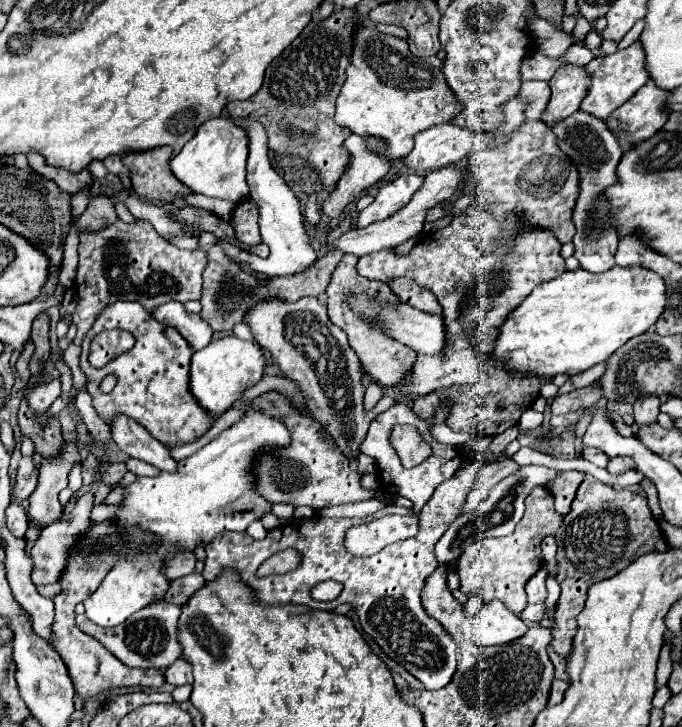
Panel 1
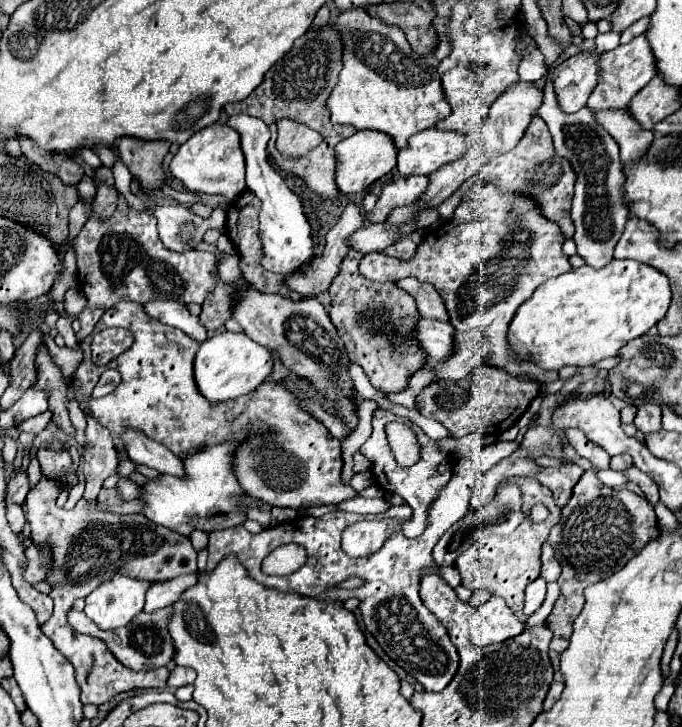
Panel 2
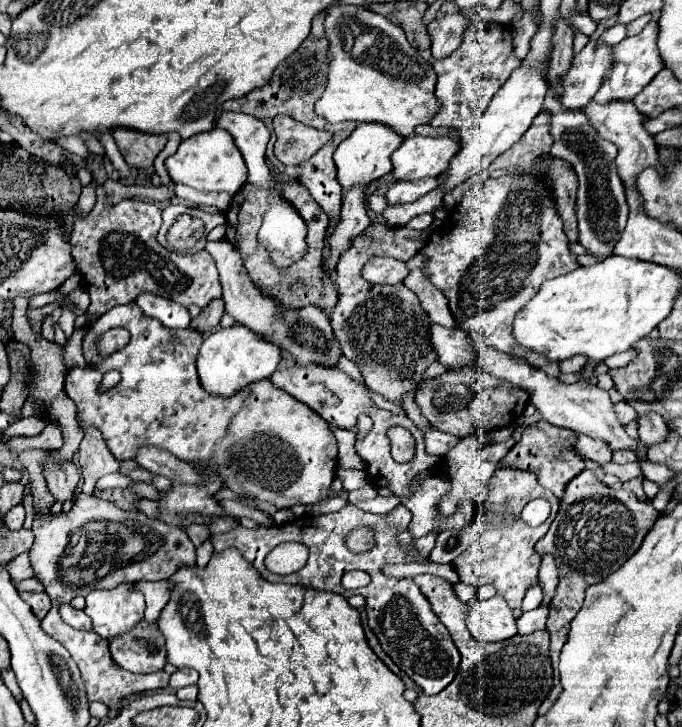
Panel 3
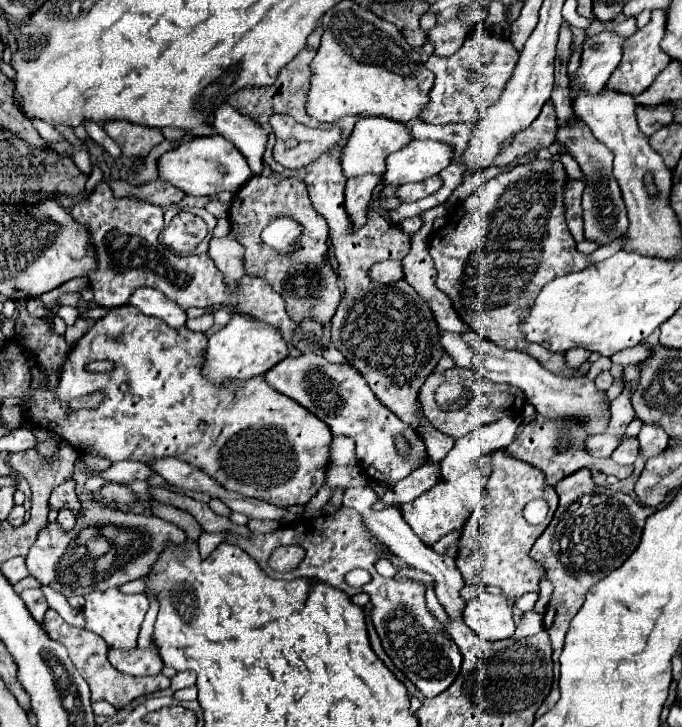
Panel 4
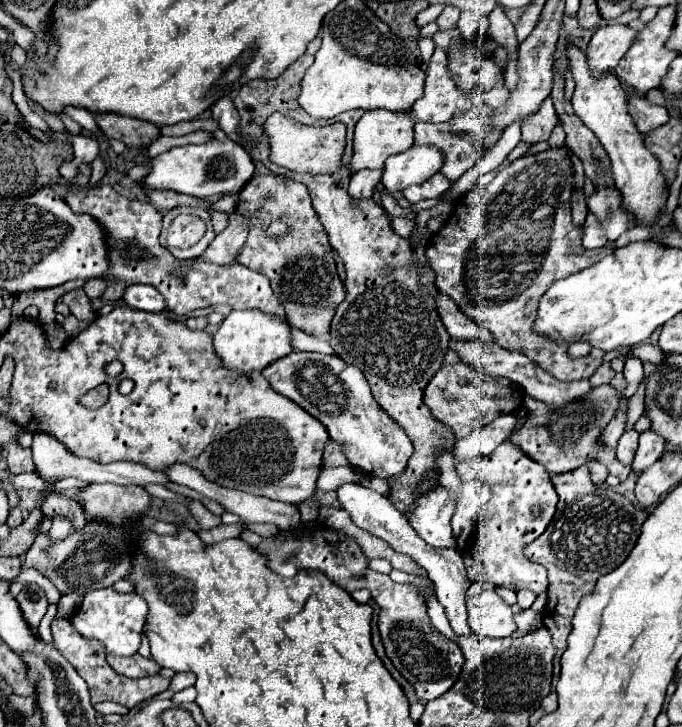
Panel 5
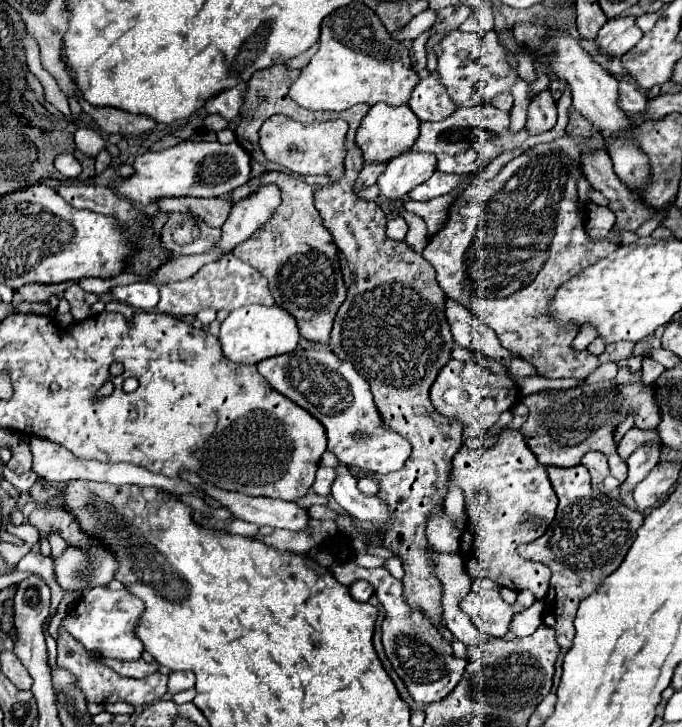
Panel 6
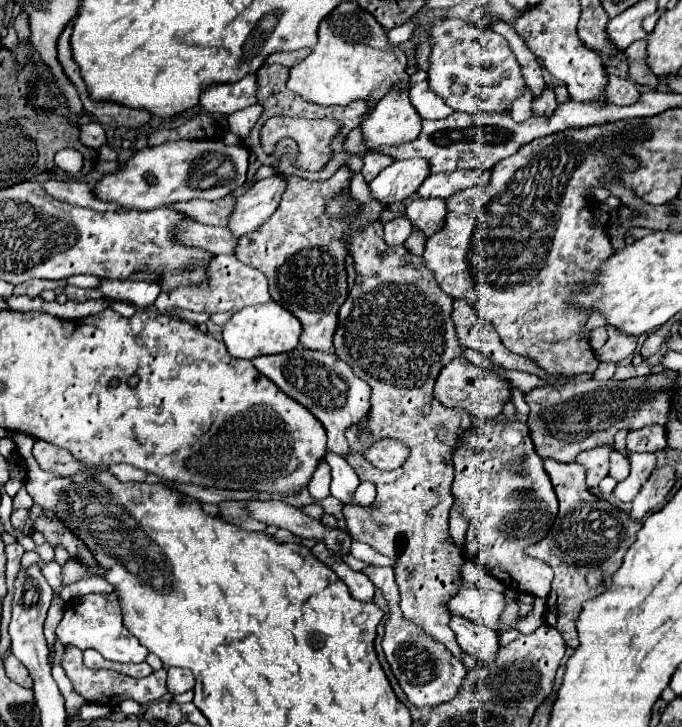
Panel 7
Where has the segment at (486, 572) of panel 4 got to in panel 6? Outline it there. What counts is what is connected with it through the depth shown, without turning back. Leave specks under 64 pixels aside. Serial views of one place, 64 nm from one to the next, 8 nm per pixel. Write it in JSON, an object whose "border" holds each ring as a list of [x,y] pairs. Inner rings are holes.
{"border":[[[504,428],[498,436],[496,442],[486,450],[486,452],[472,452],[470,448],[462,448],[456,456],[454,456],[454,484],[464,492],[466,496],[466,510],[468,510],[468,524],[470,528],[476,528],[474,534],[474,546],[470,552],[470,558],[466,562],[466,566],[470,568],[470,576],[472,578],[492,578],[496,584],[510,588],[510,590],[530,590],[536,598],[544,598],[548,592],[548,584],[550,584],[550,568],[546,564],[538,564],[532,560],[524,560],[518,554],[518,546],[524,542],[534,542],[536,538],[540,538],[546,528],[550,526],[550,522],[556,516],[556,506],[558,506],[558,498],[554,496],[554,488],[546,476],[546,468],[536,460],[536,456],[532,454],[532,450],[528,448],[524,434],[518,428]],[[484,488],[486,492],[490,492],[488,500],[484,506],[474,506],[474,496],[476,490]]]}

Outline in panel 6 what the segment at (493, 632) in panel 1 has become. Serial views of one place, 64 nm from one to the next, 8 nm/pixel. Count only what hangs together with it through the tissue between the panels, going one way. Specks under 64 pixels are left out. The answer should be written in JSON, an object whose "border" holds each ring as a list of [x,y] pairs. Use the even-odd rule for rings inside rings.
{"border":[[[470,590],[462,598],[460,608],[482,632],[490,632],[490,636],[494,638],[502,638],[508,632],[508,624],[514,616],[512,606],[502,600],[498,590]]]}

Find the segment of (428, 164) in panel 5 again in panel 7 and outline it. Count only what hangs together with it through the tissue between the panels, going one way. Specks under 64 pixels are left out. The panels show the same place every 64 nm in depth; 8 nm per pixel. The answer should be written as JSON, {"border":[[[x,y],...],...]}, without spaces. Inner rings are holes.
{"border":[[[396,160],[368,184],[368,190],[380,204],[402,202],[420,188],[428,174],[430,170],[424,160]]]}

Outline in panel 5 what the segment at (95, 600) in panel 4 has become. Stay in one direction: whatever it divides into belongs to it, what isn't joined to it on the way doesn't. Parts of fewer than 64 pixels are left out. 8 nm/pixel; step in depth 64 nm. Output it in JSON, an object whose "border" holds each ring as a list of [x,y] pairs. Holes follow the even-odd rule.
{"border":[[[102,588],[102,590],[92,590],[84,596],[84,602],[80,610],[76,610],[76,614],[70,618],[70,624],[80,636],[104,644],[106,654],[134,656],[142,642],[142,626],[146,620],[146,612],[148,606],[136,592],[122,594],[116,592],[114,588]]]}

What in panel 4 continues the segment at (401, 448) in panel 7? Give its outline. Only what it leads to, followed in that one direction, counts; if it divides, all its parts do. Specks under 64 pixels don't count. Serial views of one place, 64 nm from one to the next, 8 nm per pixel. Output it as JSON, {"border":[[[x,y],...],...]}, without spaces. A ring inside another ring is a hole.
{"border":[[[306,352],[284,358],[270,368],[264,378],[274,390],[296,400],[300,406],[326,422],[334,436],[352,438],[356,442],[356,458],[372,480],[394,486],[424,462],[424,442],[418,438],[418,434],[414,434],[406,422],[398,420],[378,402],[364,376],[350,364],[332,364],[324,356]],[[398,436],[406,438],[410,446],[408,454],[400,454],[396,450]]]}

